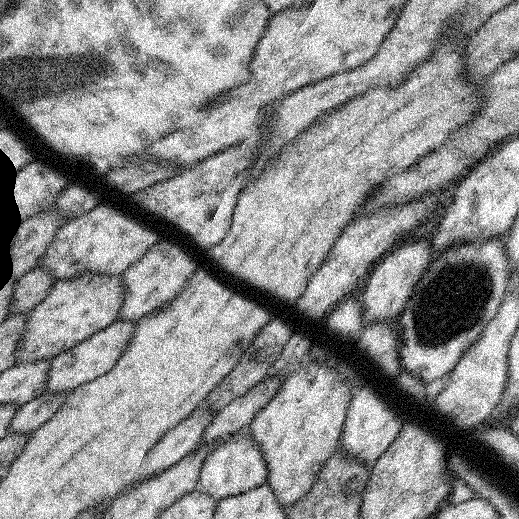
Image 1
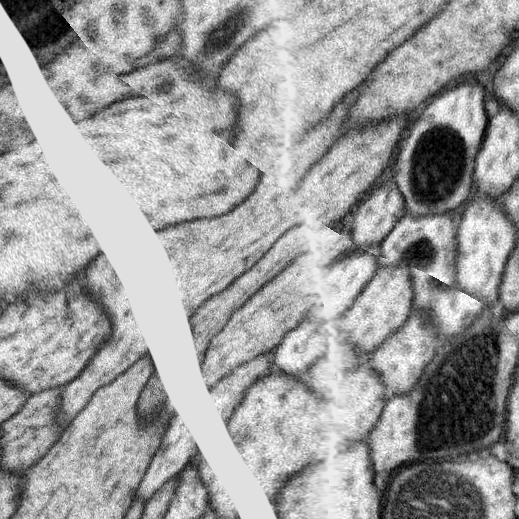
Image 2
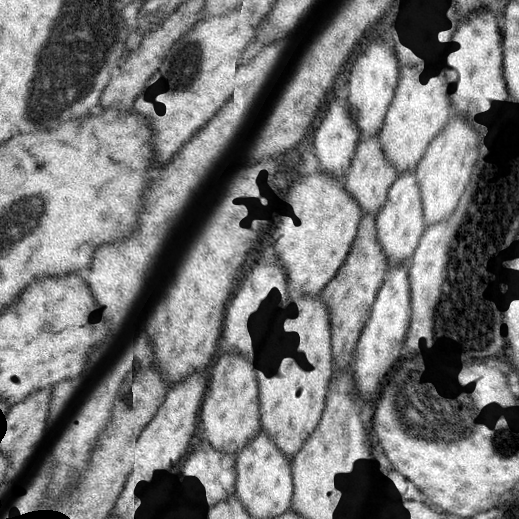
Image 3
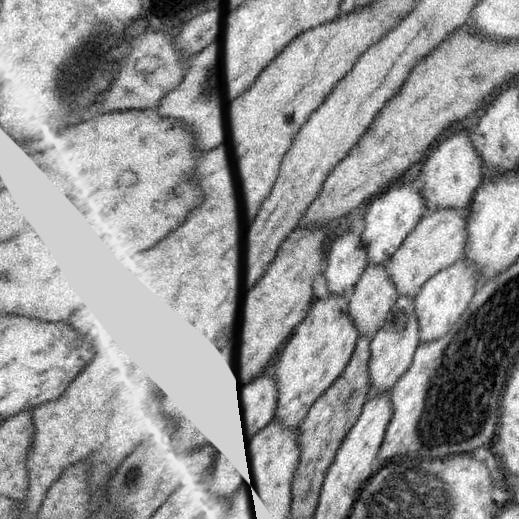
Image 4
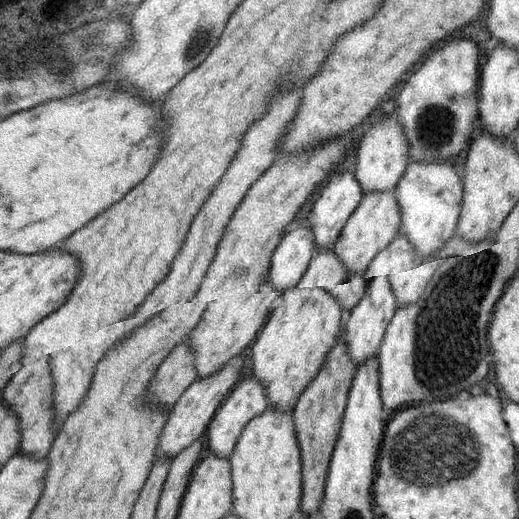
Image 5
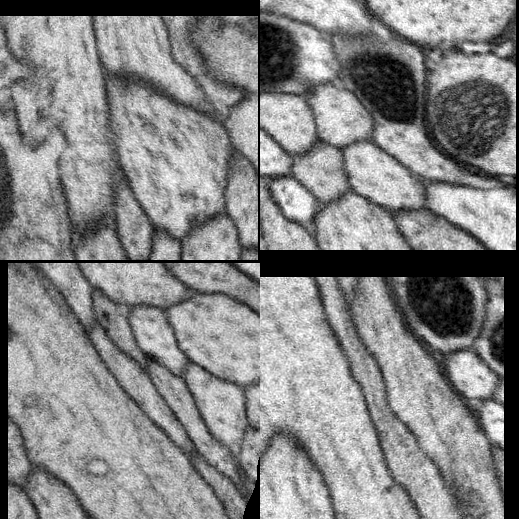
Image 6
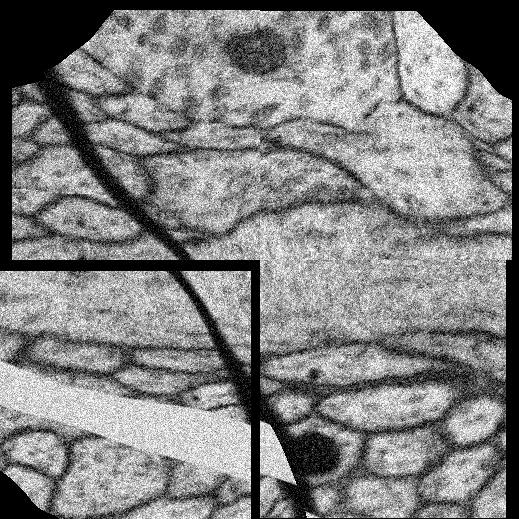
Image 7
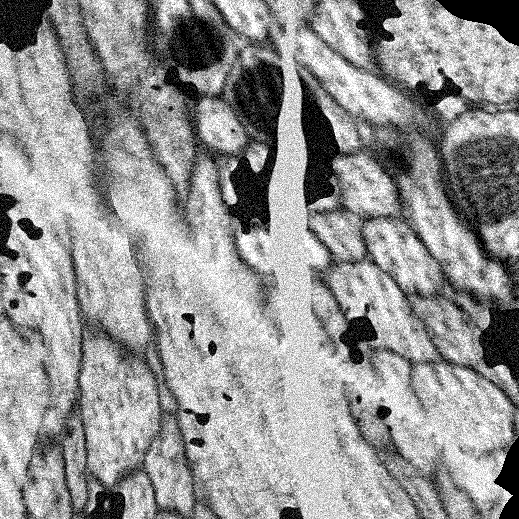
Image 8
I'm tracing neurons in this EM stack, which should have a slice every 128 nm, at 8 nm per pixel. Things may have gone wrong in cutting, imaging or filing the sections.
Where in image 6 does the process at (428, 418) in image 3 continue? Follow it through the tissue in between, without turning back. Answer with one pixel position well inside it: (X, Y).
(504, 117)

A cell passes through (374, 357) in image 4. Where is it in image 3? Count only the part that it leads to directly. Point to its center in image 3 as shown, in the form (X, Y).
(398, 227)

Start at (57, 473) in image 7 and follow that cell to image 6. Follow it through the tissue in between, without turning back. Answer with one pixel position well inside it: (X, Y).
(151, 326)

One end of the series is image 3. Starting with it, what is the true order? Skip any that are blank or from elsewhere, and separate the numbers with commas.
3, 4, 5, 2, 6, 8, 1, 7

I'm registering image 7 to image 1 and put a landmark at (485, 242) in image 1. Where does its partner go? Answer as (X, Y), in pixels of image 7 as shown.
(377, 428)

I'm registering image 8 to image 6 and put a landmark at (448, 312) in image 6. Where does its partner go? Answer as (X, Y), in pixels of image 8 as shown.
(196, 37)

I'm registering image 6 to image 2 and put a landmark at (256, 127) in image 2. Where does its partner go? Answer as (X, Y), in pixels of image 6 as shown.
(312, 461)

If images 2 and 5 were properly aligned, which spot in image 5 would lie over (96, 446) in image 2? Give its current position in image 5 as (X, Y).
(124, 387)

